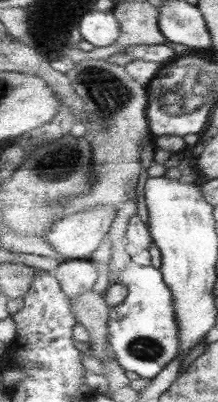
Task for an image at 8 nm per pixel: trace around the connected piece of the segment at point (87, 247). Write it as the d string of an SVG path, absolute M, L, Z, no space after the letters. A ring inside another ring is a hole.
M101 205L91 211L86 211L86 213L65 216L64 218L59 218L51 226L50 232L47 232L43 238L50 242L52 248L60 257L63 257L65 262L70 260L90 260L90 257L101 245L105 234L110 231L112 221L116 215L117 211L114 207Z

